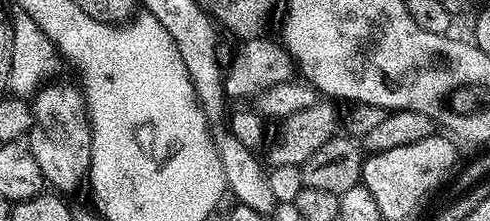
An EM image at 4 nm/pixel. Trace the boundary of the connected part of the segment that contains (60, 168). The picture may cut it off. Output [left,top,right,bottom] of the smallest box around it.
[26,84,92,191]

